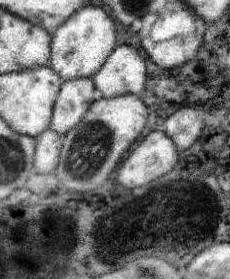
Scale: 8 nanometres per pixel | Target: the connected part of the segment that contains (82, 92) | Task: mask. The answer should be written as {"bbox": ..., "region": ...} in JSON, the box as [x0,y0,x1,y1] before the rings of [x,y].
{"bbox":[51,79,101,135],"region":[[[75,79],[75,81],[65,81],[57,105],[55,105],[55,117],[51,129],[67,135],[75,125],[87,117],[91,105],[101,97],[95,79]]]}

